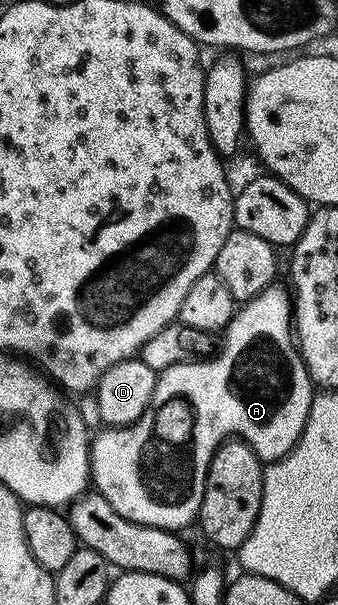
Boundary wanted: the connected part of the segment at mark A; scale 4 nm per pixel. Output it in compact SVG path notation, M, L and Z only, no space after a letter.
M271 286L264 289L256 299L245 301L235 311L234 317L230 319L230 324L224 329L224 335L221 337L221 339L223 338L222 349L211 360L202 360L199 364L179 362L173 364L170 368L162 368L156 382L156 390L152 394L152 402L137 424L130 424L126 428L107 427L105 430L102 430L106 432L93 437L90 445L90 479L96 491L104 498L108 498L108 506L112 506L112 510L116 510L116 514L120 514L124 519L143 524L144 526L183 530L182 528L188 527L189 524L193 525L197 521L200 502L204 498L204 482L208 474L208 466L212 462L214 451L222 444L225 444L227 440L234 437L245 440L247 446L263 462L281 460L283 456L290 455L293 448L297 446L298 439L302 436L306 419L310 413L310 402L314 399L316 392L312 387L306 363L302 361L302 353L298 351L292 323L291 293L285 287L283 287L284 289L278 287Z

